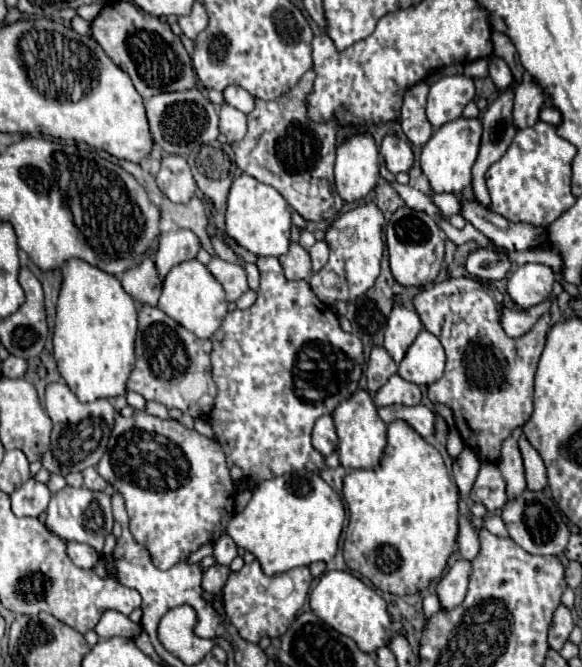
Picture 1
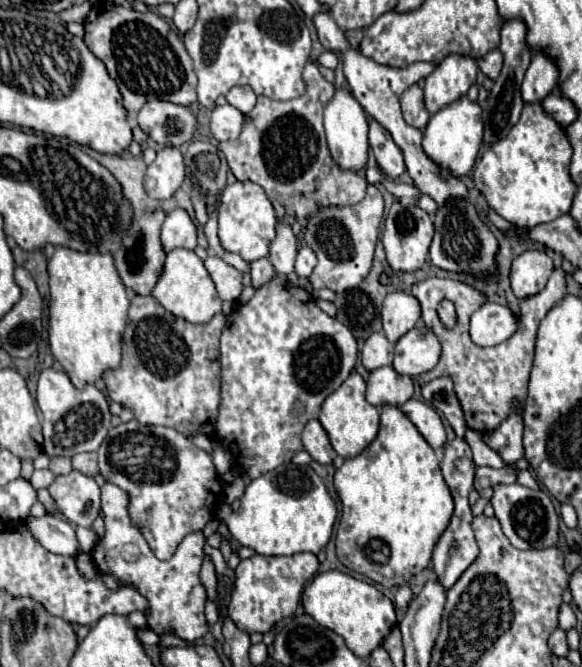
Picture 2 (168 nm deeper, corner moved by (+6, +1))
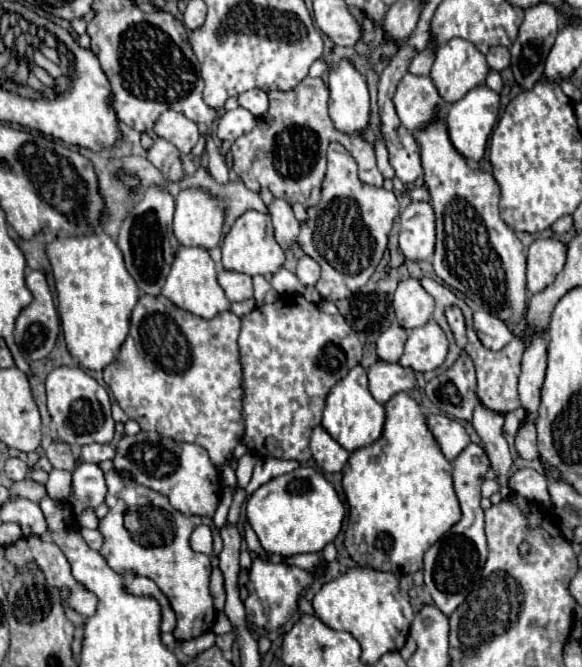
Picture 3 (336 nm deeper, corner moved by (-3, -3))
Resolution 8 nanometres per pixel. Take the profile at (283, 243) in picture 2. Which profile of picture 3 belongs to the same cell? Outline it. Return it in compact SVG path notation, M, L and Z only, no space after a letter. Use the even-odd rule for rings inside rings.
M275 199L269 205L269 215L275 227L275 241L281 245L283 251L289 251L297 243L297 235L301 229L299 221L293 215L291 205L285 203L283 199Z

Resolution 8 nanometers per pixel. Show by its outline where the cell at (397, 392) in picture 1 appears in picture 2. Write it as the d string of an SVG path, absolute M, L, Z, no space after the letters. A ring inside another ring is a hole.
M380 367L376 371L370 371L370 377L366 381L366 401L370 405L402 405L408 401L414 393L412 379L408 375L400 375L394 371L394 367Z

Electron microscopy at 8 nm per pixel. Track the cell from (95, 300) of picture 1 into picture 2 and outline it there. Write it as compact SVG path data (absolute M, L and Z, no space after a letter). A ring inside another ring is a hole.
M56 247L54 255L48 259L48 275L50 349L72 383L84 387L84 383L94 383L104 371L120 365L122 333L126 329L130 299L110 253L80 253Z

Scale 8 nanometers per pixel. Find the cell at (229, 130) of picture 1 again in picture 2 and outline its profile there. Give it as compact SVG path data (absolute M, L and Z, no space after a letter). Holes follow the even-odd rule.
M222 105L216 107L212 111L210 117L210 133L214 139L218 141L228 141L228 139L236 139L242 131L242 123L244 123L244 115L232 107L232 105Z

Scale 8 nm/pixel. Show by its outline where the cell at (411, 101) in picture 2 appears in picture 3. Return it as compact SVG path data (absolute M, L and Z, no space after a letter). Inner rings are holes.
M407 73L393 97L401 123L411 131L419 133L435 121L445 119L445 103L437 93L431 77L417 77Z

